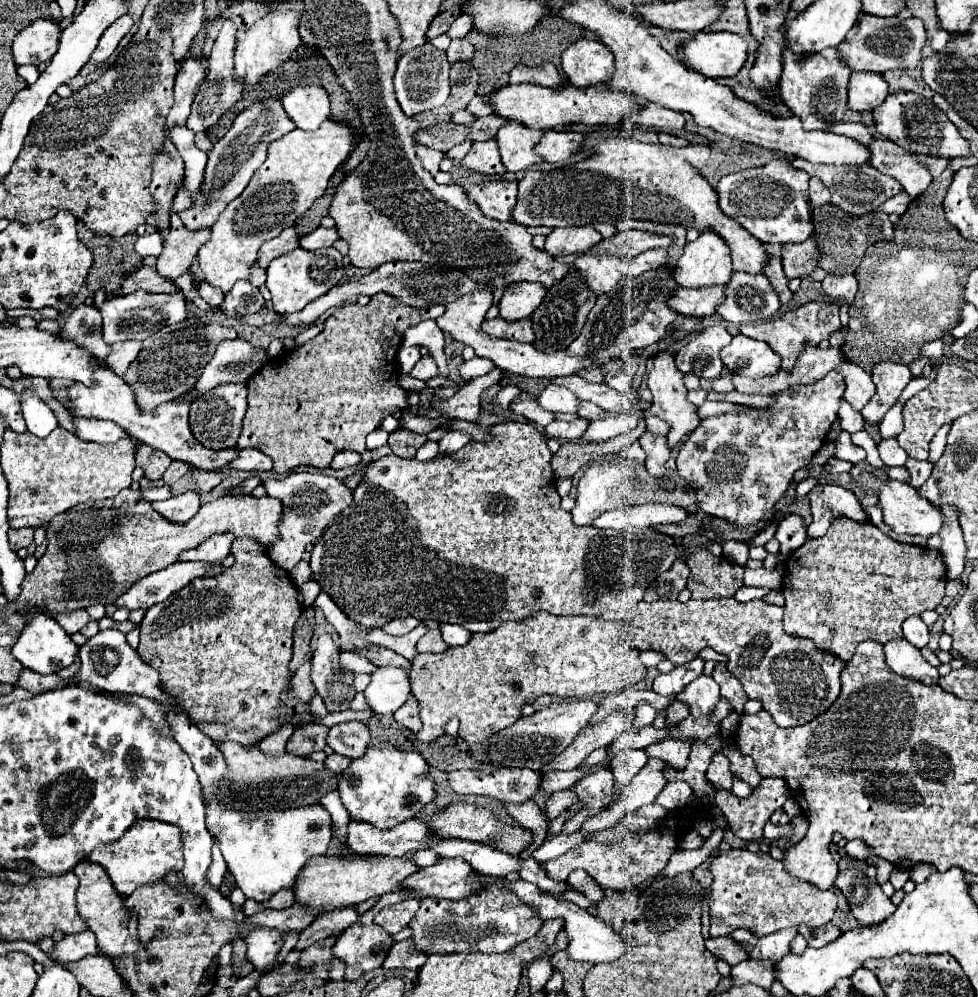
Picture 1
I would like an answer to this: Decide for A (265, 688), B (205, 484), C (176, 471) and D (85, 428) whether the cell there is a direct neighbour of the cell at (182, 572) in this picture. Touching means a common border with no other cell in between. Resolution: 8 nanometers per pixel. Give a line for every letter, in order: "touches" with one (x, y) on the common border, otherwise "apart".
A: touches (174, 591)
B: apart
C: apart
D: apart

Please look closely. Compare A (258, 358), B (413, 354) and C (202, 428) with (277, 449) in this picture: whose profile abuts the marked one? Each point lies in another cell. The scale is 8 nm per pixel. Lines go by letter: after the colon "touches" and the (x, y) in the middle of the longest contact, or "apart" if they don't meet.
A: touches (257, 371)
B: touches (397, 362)
C: touches (244, 414)

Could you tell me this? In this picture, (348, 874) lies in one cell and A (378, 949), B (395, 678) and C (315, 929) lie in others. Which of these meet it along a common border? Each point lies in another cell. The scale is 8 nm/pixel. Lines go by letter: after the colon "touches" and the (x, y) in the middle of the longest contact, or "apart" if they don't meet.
A: touches (391, 892)
B: apart
C: touches (336, 908)

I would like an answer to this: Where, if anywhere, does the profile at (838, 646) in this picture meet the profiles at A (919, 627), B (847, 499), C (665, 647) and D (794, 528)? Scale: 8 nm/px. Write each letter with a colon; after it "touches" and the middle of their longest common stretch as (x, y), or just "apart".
A: touches (904, 620)
B: touches (831, 521)
C: touches (809, 638)
D: touches (797, 547)

